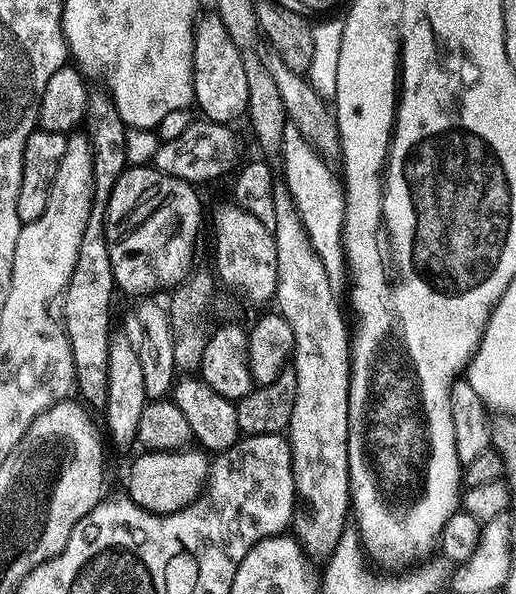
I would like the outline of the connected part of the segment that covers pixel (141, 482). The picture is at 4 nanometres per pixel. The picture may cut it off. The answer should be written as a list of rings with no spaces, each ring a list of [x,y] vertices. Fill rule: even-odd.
[[[202,450],[143,451],[127,471],[126,498],[154,515],[168,515],[186,509],[207,486],[209,459]]]

